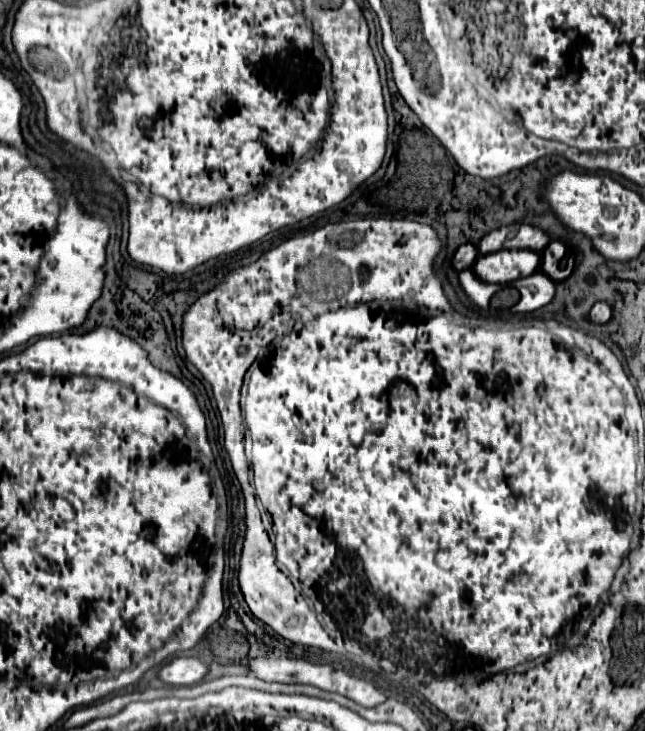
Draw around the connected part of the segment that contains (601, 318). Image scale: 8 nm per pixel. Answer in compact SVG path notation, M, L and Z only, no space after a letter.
M597 302L597 304L591 308L589 316L591 316L593 322L605 324L605 322L609 322L609 318L611 318L611 306L609 306L607 302Z

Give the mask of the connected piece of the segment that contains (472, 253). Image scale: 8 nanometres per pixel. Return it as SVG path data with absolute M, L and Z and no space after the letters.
M465 244L465 246L461 246L461 248L455 252L455 256L453 256L453 266L455 266L455 270L471 268L471 266L475 264L477 256L479 256L479 252L477 252L477 246L475 246L475 244Z

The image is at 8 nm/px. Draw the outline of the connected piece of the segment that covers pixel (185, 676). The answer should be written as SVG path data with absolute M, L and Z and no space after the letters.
M181 656L181 658L173 658L173 662L163 666L159 672L159 678L165 684L191 686L201 682L207 674L209 674L209 664L205 664L201 658Z

